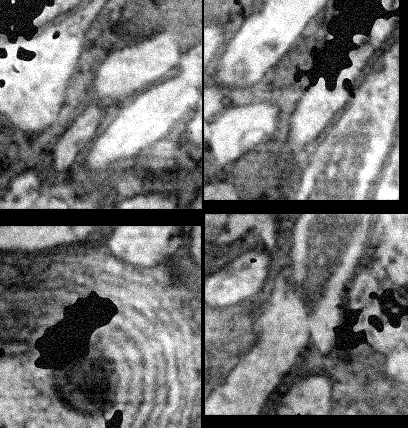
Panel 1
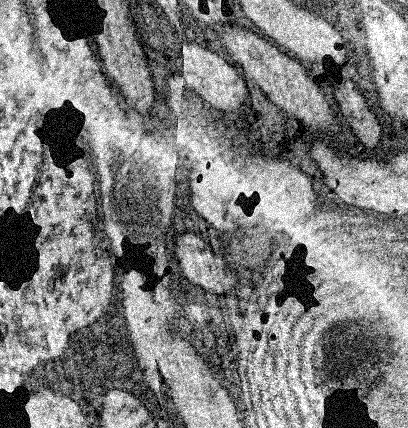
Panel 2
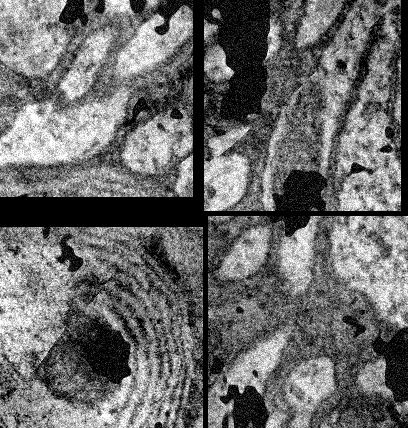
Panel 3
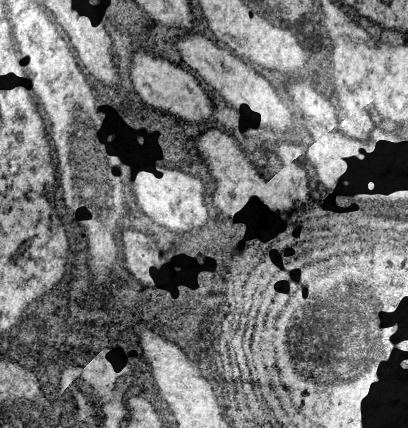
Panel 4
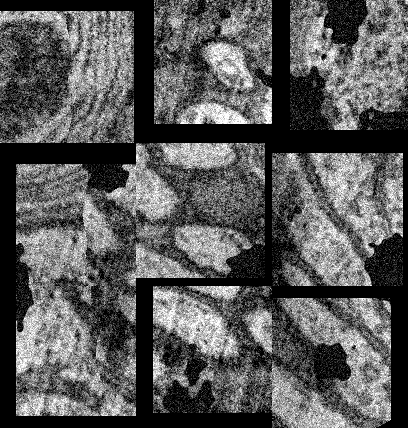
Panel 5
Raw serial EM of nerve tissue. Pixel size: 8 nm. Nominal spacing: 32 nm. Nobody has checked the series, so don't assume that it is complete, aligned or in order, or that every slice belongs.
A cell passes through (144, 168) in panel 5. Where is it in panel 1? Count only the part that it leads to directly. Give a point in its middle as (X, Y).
(144, 239)

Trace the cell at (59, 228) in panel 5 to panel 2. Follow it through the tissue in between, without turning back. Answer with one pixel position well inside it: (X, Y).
(398, 185)

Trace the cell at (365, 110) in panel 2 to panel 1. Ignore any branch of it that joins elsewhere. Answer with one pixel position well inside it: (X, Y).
(62, 153)

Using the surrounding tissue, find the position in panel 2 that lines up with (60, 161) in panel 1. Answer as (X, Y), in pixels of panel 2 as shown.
(376, 142)

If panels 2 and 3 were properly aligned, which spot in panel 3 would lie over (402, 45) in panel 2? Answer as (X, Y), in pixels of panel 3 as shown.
(37, 0)

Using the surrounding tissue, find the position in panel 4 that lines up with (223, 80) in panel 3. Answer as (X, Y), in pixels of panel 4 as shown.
(195, 125)

